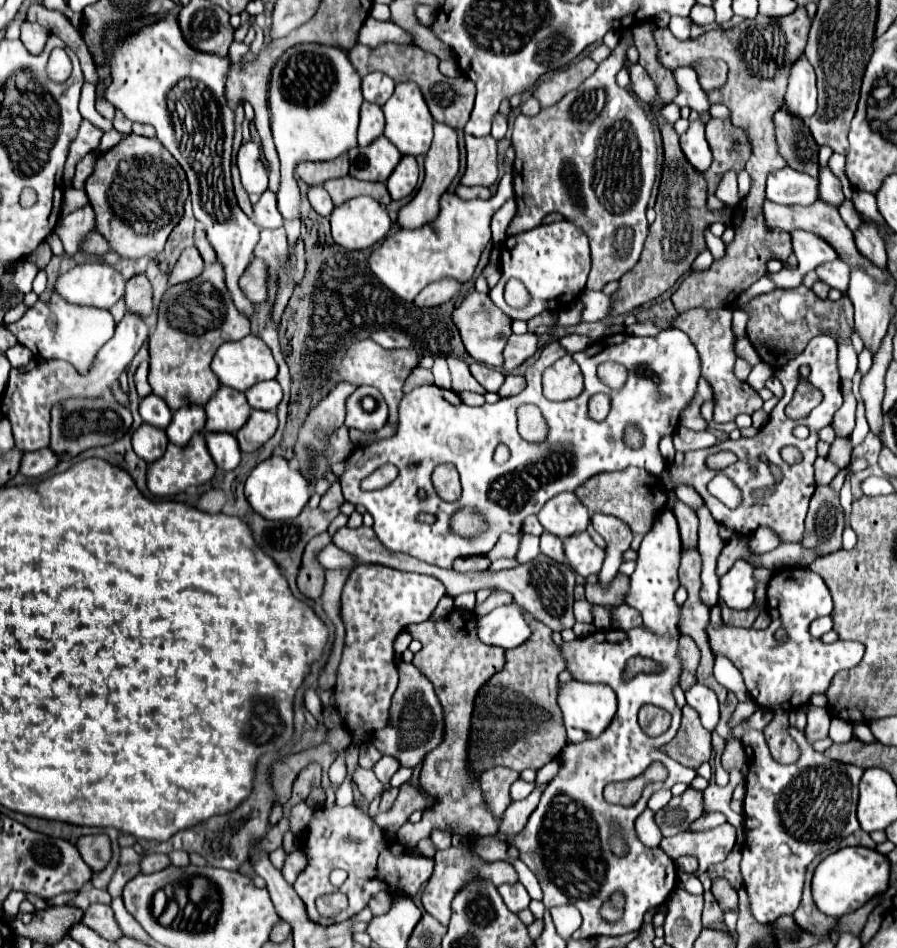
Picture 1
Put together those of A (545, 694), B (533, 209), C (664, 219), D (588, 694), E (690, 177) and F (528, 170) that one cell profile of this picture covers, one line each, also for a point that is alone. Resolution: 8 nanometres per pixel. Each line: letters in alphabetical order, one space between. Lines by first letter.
A
B F
C E
D

